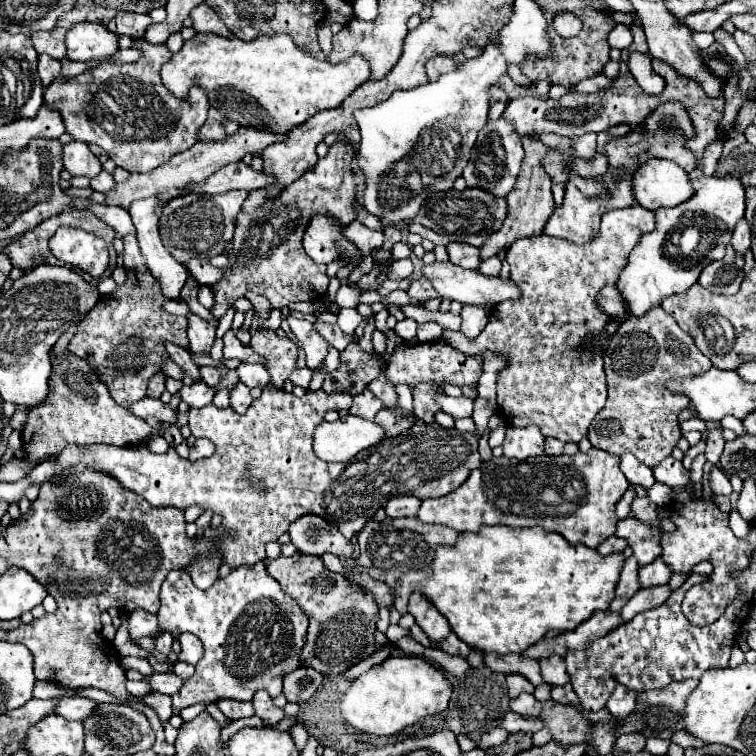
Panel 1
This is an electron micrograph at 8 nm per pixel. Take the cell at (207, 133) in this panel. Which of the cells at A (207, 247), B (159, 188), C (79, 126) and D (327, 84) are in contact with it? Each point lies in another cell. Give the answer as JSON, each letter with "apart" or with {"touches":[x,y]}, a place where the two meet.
{"A":"apart","B":{"touches":[211,140]},"C":{"touches":[202,124]},"D":{"touches":[219,110]}}

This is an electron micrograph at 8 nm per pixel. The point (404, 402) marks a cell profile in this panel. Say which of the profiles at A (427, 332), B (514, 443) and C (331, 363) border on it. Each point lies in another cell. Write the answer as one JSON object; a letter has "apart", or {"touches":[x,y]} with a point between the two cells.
{"A":"apart","B":"apart","C":"apart"}

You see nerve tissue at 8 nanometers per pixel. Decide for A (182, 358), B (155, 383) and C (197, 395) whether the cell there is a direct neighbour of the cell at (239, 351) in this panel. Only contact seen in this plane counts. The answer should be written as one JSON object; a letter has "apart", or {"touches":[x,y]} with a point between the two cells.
{"A":"apart","B":"apart","C":"apart"}

